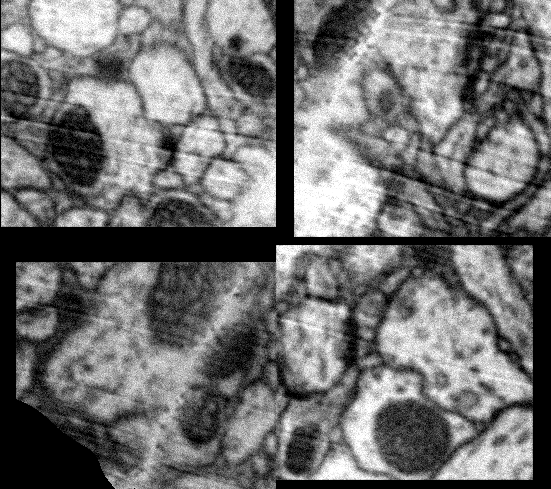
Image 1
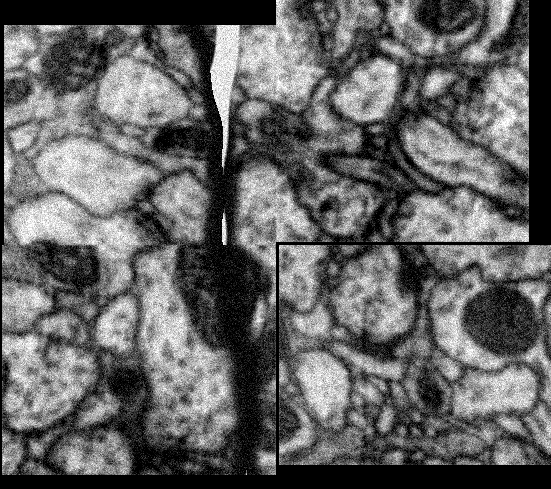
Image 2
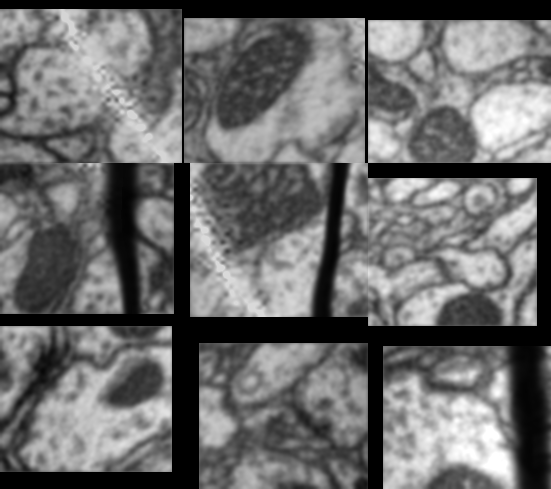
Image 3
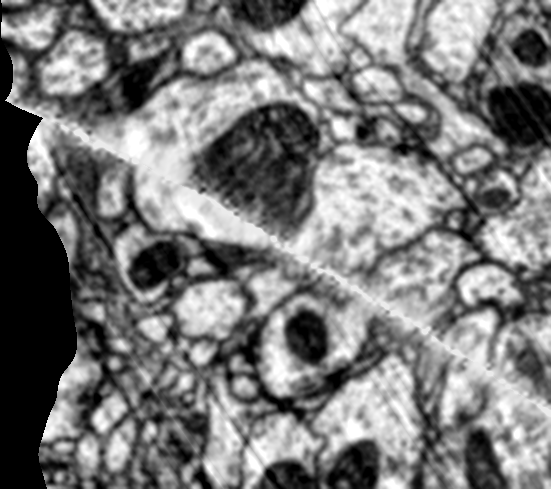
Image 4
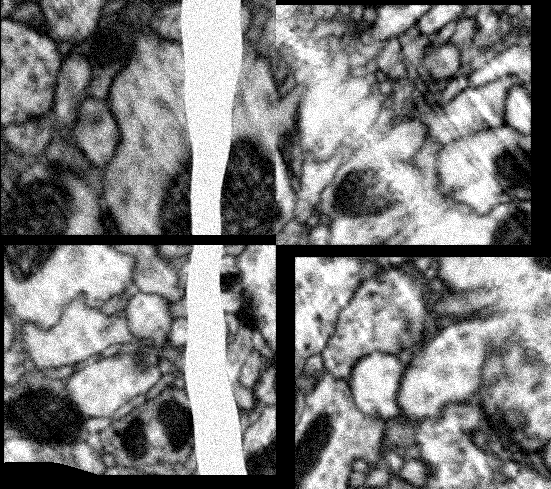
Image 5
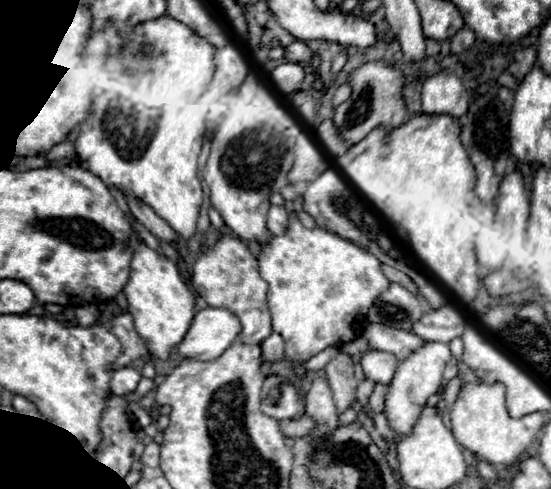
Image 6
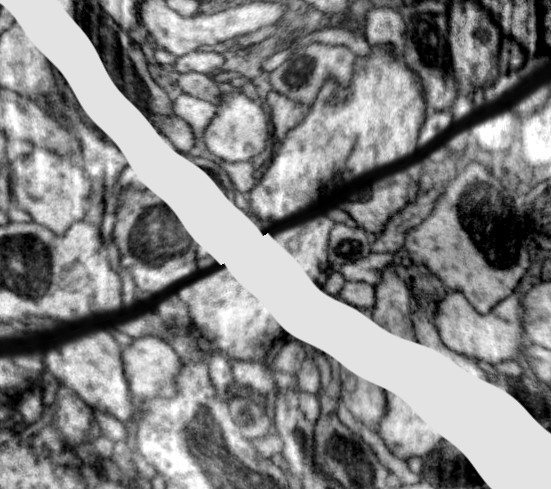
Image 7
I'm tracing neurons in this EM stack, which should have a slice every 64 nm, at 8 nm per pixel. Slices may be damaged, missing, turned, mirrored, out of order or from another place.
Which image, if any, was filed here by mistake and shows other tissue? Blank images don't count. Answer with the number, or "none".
none

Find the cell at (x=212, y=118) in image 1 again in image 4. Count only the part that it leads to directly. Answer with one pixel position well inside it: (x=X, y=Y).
(x=376, y=83)

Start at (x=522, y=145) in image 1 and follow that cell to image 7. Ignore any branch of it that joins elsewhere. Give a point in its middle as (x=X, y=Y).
(x=151, y=365)

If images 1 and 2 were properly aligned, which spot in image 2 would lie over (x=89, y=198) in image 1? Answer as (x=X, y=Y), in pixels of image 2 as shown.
(x=107, y=292)

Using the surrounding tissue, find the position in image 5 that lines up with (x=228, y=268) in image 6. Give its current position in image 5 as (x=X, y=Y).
(x=386, y=307)

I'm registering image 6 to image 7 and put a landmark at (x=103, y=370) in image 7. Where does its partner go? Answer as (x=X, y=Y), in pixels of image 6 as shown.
(x=173, y=322)

